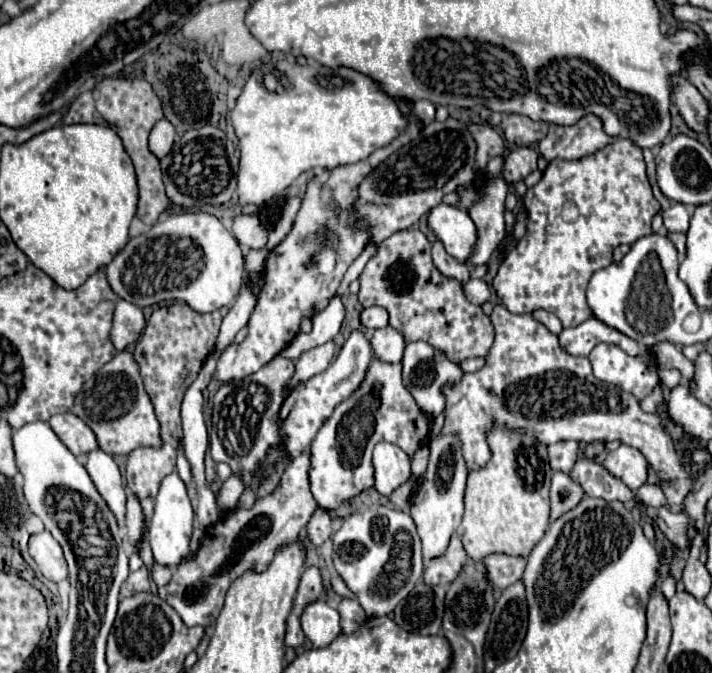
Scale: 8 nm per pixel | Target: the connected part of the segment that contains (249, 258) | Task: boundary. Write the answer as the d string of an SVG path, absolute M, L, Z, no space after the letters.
M263 248L263 250L251 250L247 256L245 256L245 270L263 270L265 266L265 258L267 258L269 250Z

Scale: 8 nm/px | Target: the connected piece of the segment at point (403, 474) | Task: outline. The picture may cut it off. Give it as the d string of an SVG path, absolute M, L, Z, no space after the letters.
M379 442L375 446L373 466L375 466L375 490L381 496L389 496L389 492L395 492L411 476L409 456L399 446L389 442Z

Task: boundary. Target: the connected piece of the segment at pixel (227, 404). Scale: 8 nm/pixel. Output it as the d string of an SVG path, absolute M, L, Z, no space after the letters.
M275 356L269 364L265 364L255 374L243 378L241 382L227 382L219 388L219 392L213 398L213 430L209 432L209 448L215 462L227 462L235 474L241 476L243 484L247 488L257 490L257 464L265 462L265 456L269 454L269 448L279 448L285 442L285 436L281 436L279 426L273 422L273 414L279 412L283 402L283 390L287 386L287 380L293 376L295 364L293 360L285 356Z

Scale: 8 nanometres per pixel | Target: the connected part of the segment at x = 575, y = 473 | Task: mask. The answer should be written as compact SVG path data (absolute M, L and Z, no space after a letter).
M583 456L575 462L571 476L583 486L587 496L605 498L607 502L621 500L629 510L633 508L633 492L625 484L621 484L621 480L617 480L603 464L595 460L585 460Z

